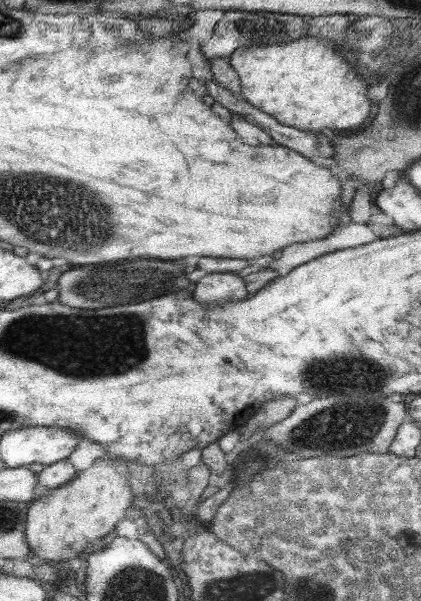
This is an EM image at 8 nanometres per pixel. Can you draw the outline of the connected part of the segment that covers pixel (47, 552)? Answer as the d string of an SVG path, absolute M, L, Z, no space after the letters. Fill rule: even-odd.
M107 457L95 460L87 469L76 471L69 482L47 490L46 495L33 499L28 504L23 534L25 534L28 549L33 551L39 559L45 562L63 563L66 566L69 559L83 553L84 547L91 542L96 543L107 536L107 533L116 527L116 523L124 518L125 509L132 507L131 479L117 473L113 468L115 463L116 461L111 461Z

